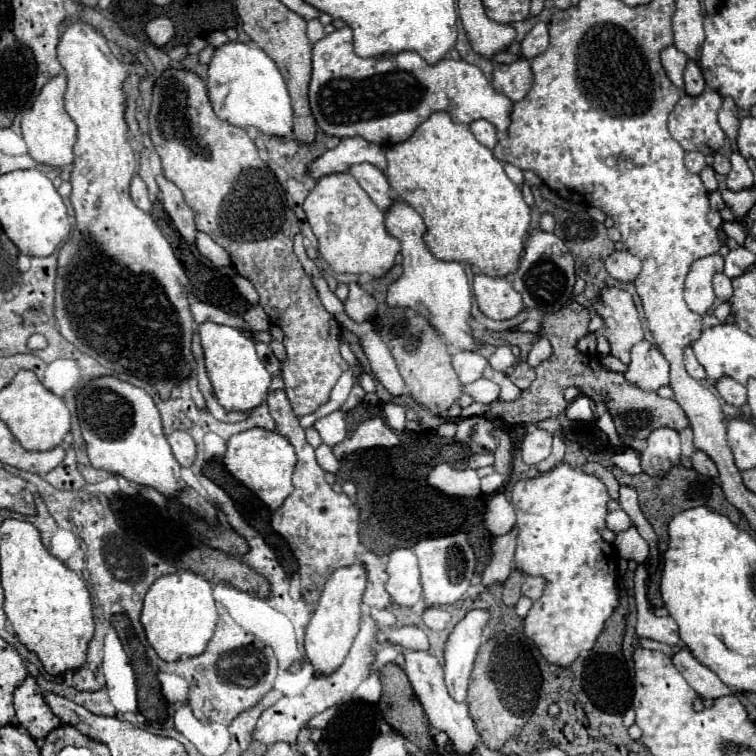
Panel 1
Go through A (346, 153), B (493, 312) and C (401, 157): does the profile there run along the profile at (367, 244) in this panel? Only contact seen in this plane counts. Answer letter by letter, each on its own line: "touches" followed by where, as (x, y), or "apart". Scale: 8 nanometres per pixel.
A: touches (332, 173)
B: apart
C: apart

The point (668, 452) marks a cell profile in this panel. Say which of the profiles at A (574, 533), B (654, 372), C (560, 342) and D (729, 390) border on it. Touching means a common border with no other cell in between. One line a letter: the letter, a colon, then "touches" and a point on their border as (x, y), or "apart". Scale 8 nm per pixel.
A: apart
B: apart
C: touches (660, 427)
D: apart

